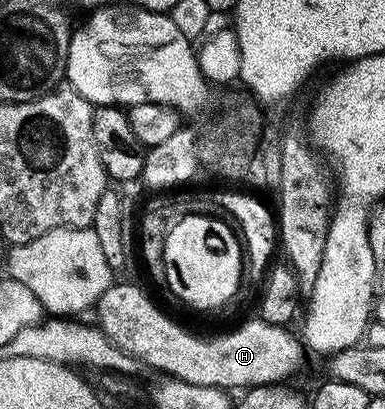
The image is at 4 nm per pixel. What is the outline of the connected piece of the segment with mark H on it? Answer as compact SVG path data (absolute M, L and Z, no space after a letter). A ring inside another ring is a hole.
M114 281L99 296L96 310L98 320L96 325L106 336L115 343L118 348L129 354L138 363L150 366L158 370L158 375L178 378L187 384L199 384L200 386L217 386L226 392L233 392L236 386L240 388L252 388L254 386L272 386L282 383L288 374L293 374L301 366L301 354L303 355L302 343L298 337L292 334L292 329L267 324L259 316L253 316L250 322L229 330L226 334L217 334L214 338L200 338L189 330L184 330L173 318L168 318L143 291L129 282Z

